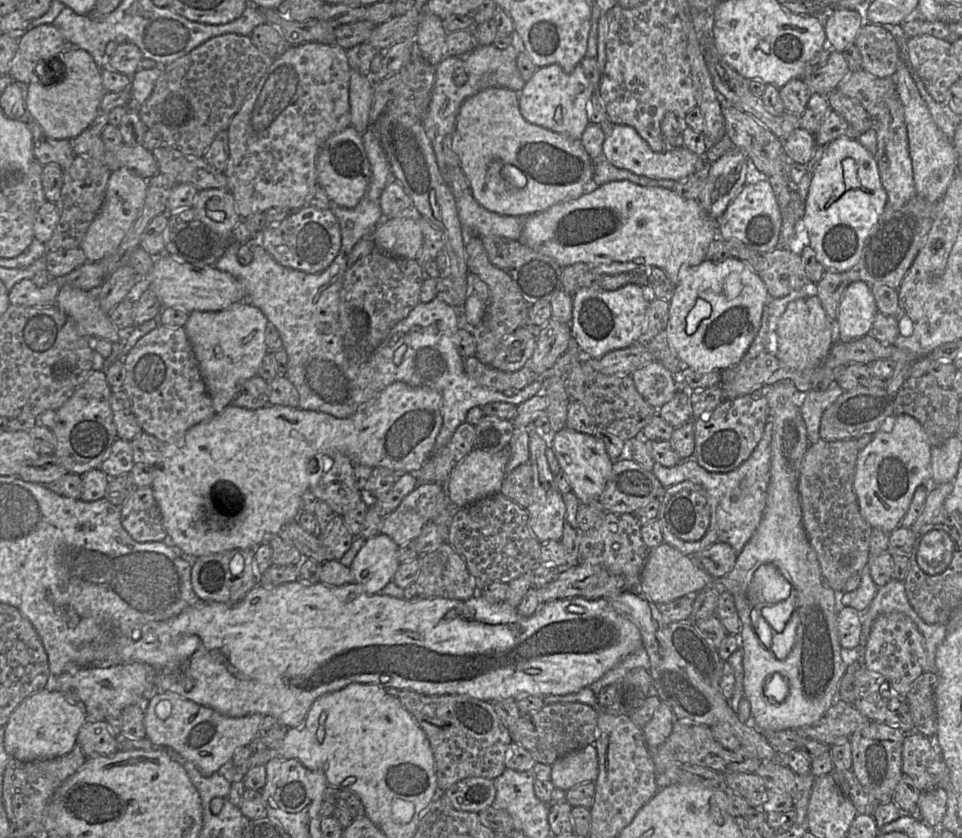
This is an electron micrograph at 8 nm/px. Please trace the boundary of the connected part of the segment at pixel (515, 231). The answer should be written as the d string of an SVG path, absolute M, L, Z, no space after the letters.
M469 189L457 197L456 207L465 239L468 236L495 236L520 240L528 216L507 216L488 211L475 200Z

